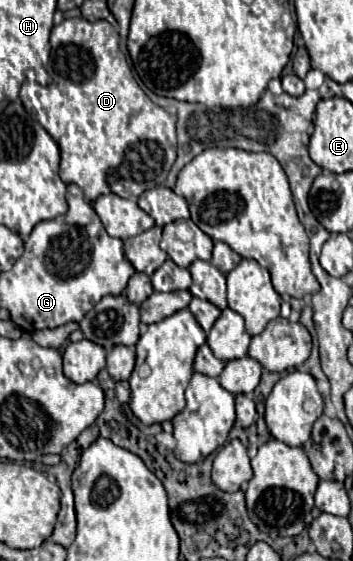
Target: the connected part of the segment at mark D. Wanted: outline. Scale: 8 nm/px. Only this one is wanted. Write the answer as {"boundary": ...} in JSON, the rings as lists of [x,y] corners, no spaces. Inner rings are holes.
{"boundary":[[[77,17],[55,25],[51,31],[51,61],[47,71],[53,77],[51,85],[41,86],[28,76],[19,96],[29,115],[37,119],[59,145],[59,177],[65,183],[79,185],[89,203],[103,193],[117,193],[125,199],[137,199],[143,191],[165,183],[167,173],[177,157],[175,115],[155,105],[141,91],[125,61],[125,55],[119,49],[119,33],[107,21],[89,23],[87,19]]]}

